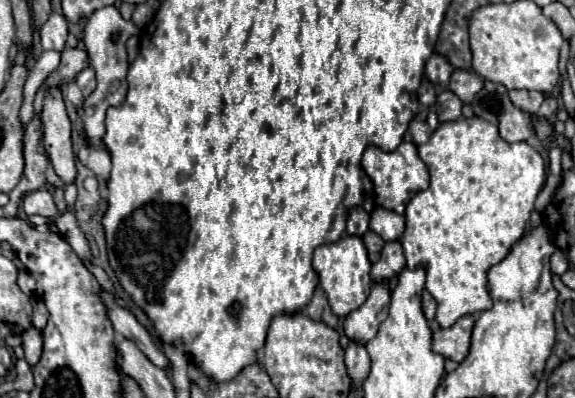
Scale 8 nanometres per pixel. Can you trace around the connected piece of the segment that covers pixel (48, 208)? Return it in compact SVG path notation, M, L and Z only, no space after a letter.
M46 188L26 194L24 200L22 200L22 204L24 204L24 212L26 212L28 216L40 214L40 216L52 218L52 216L58 214L58 208L56 208L56 204L54 204L54 198L52 198L52 194L50 194Z

